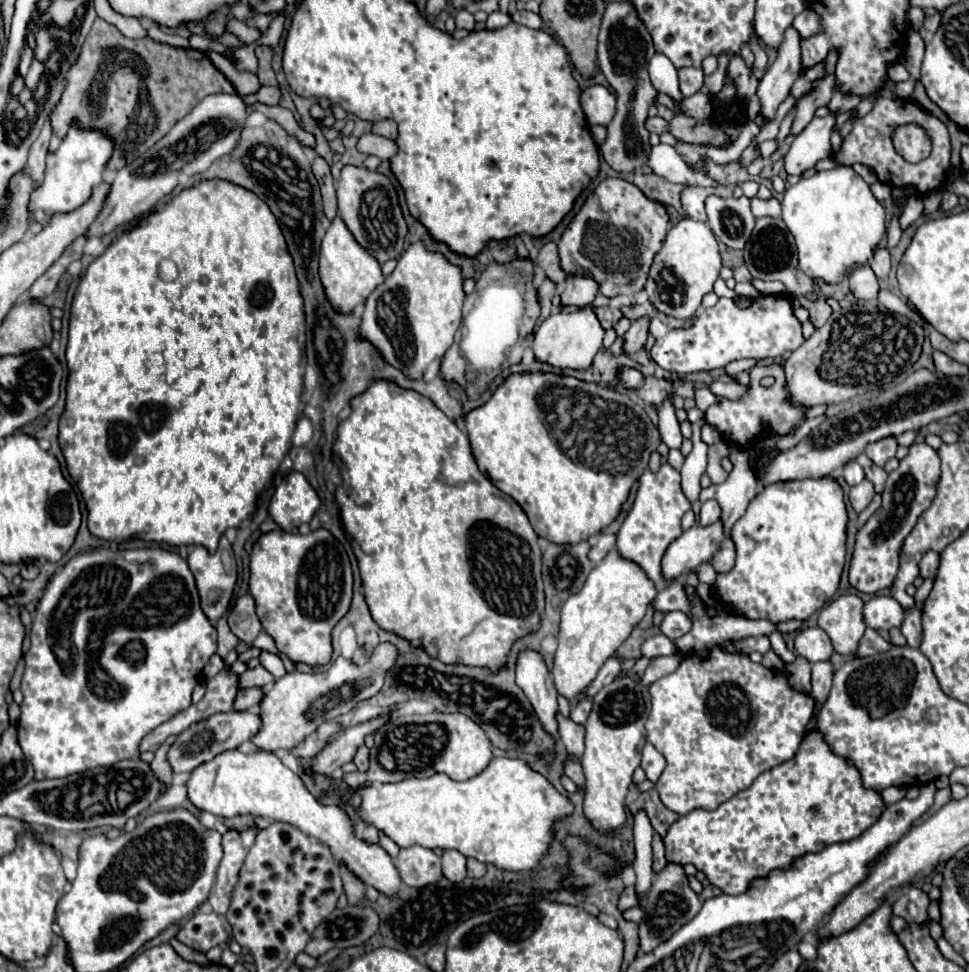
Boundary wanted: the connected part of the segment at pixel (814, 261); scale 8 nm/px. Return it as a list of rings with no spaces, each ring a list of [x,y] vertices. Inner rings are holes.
[[[850,167],[818,171],[788,187],[782,199],[782,219],[796,239],[800,269],[810,279],[822,279],[830,285],[838,285],[844,279],[848,279],[848,269],[854,269],[856,265],[866,265],[886,233],[884,207],[876,201],[868,183]]]

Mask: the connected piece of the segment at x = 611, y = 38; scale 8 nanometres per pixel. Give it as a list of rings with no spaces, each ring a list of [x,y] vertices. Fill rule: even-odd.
[[[608,3],[598,35],[598,63],[600,71],[616,93],[616,115],[608,125],[608,139],[604,145],[600,145],[600,151],[604,161],[620,173],[634,173],[636,169],[644,167],[652,151],[650,131],[646,129],[648,107],[654,105],[658,97],[658,91],[648,77],[648,63],[652,55],[652,39],[644,23],[636,17],[634,7],[630,3]]]

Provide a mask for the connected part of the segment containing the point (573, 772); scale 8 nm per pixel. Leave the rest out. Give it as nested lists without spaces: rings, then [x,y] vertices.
[[[566,759],[566,761],[564,761],[564,775],[570,777],[570,779],[584,791],[584,773],[582,773],[580,763],[574,763],[574,761]]]

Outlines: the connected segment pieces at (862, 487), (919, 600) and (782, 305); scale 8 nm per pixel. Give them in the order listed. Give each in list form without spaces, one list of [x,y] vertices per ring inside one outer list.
[[[864,479],[860,485],[852,487],[848,497],[850,497],[850,505],[852,505],[852,509],[856,513],[864,511],[870,505],[872,497],[874,497],[874,485],[872,485],[872,481],[870,479]]]
[[[926,579],[918,589],[916,589],[916,595],[914,595],[914,601],[916,601],[916,607],[922,611],[924,609],[924,601],[926,601],[926,597],[928,597],[928,593],[932,591],[932,579]]]
[[[786,295],[758,297],[748,309],[740,309],[730,299],[720,297],[714,307],[700,309],[690,327],[670,329],[664,337],[656,339],[650,357],[666,371],[688,375],[726,367],[736,359],[780,359],[786,351],[798,349],[802,341],[800,323],[792,313],[792,303]]]

